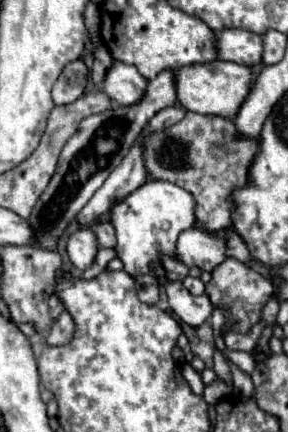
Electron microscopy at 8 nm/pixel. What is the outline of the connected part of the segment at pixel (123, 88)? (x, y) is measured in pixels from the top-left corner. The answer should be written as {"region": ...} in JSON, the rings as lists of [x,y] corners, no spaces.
{"region":[[[113,60],[103,80],[103,92],[117,104],[131,106],[145,94],[147,80],[137,72],[135,66]]]}

